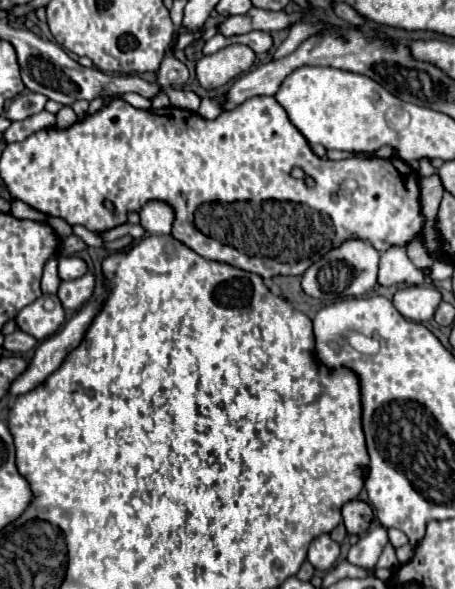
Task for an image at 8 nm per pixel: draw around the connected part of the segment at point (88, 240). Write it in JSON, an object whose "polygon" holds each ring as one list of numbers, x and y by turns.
{"polygon":[[76,225,76,227,74,227,74,235,78,235,88,247,102,247,102,245,104,245,104,239,102,239,102,237,90,233,90,231,84,229,82,225]]}

